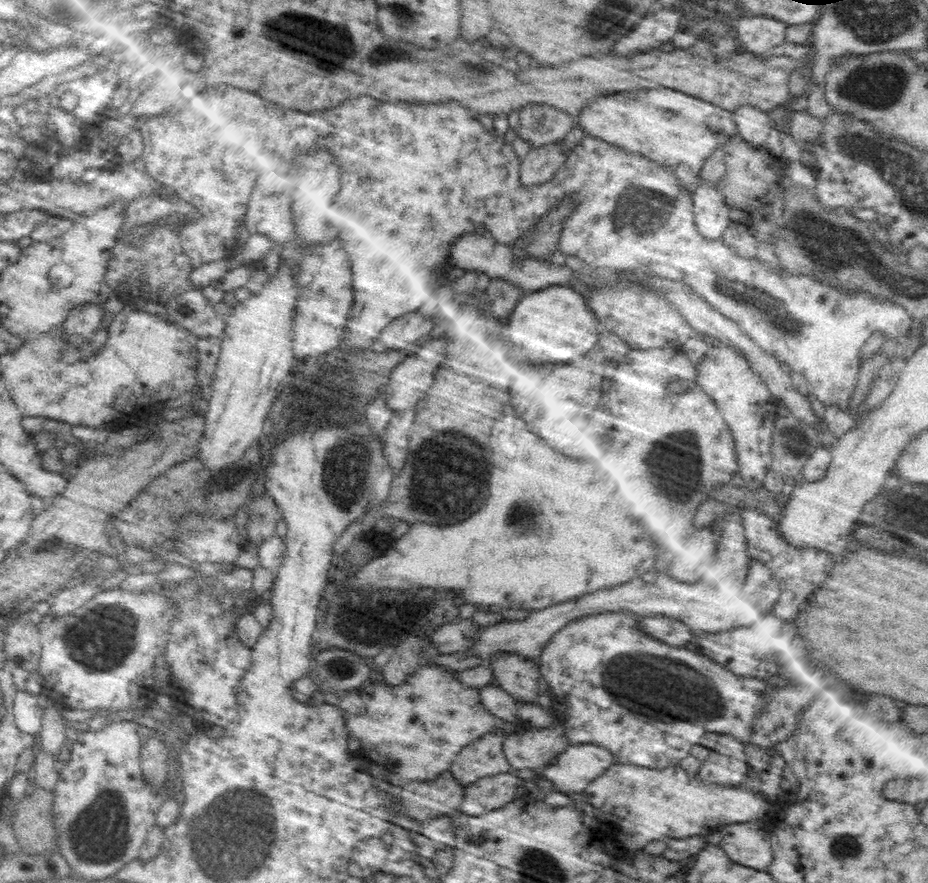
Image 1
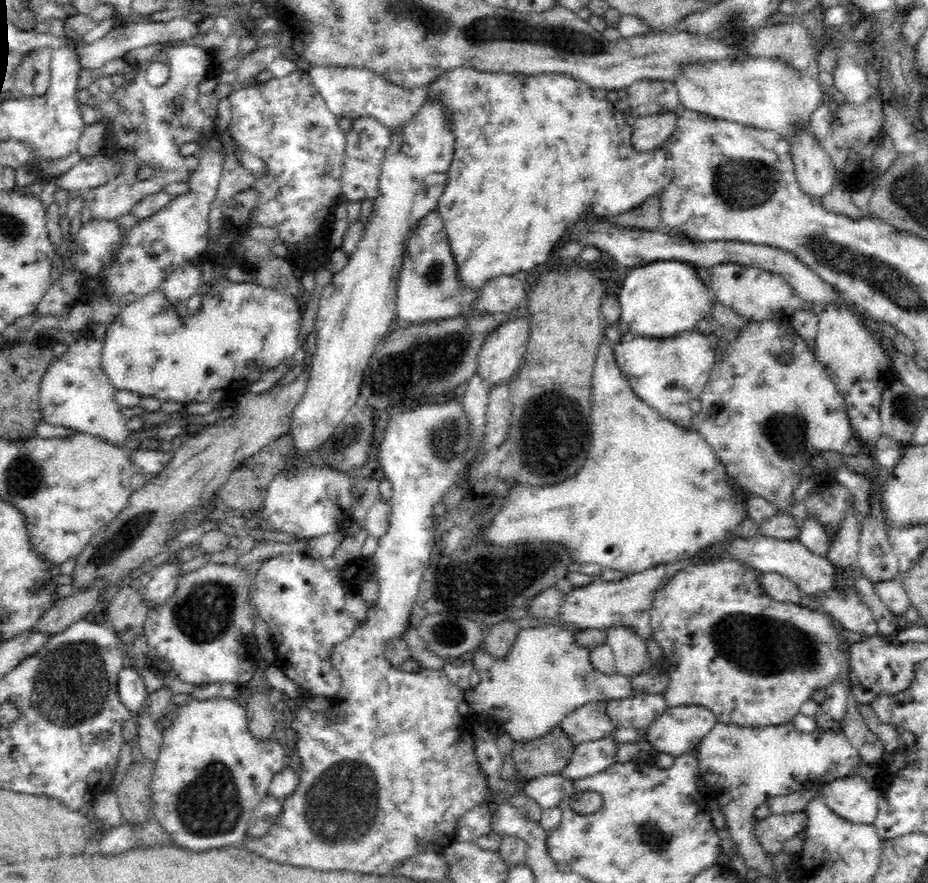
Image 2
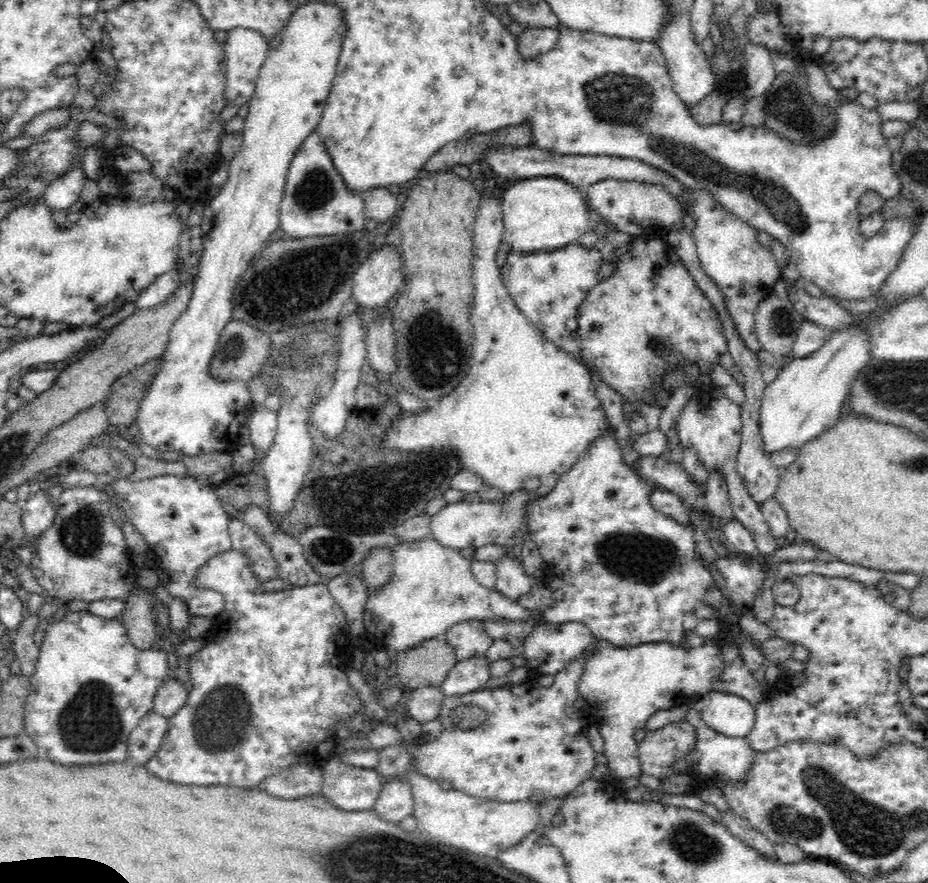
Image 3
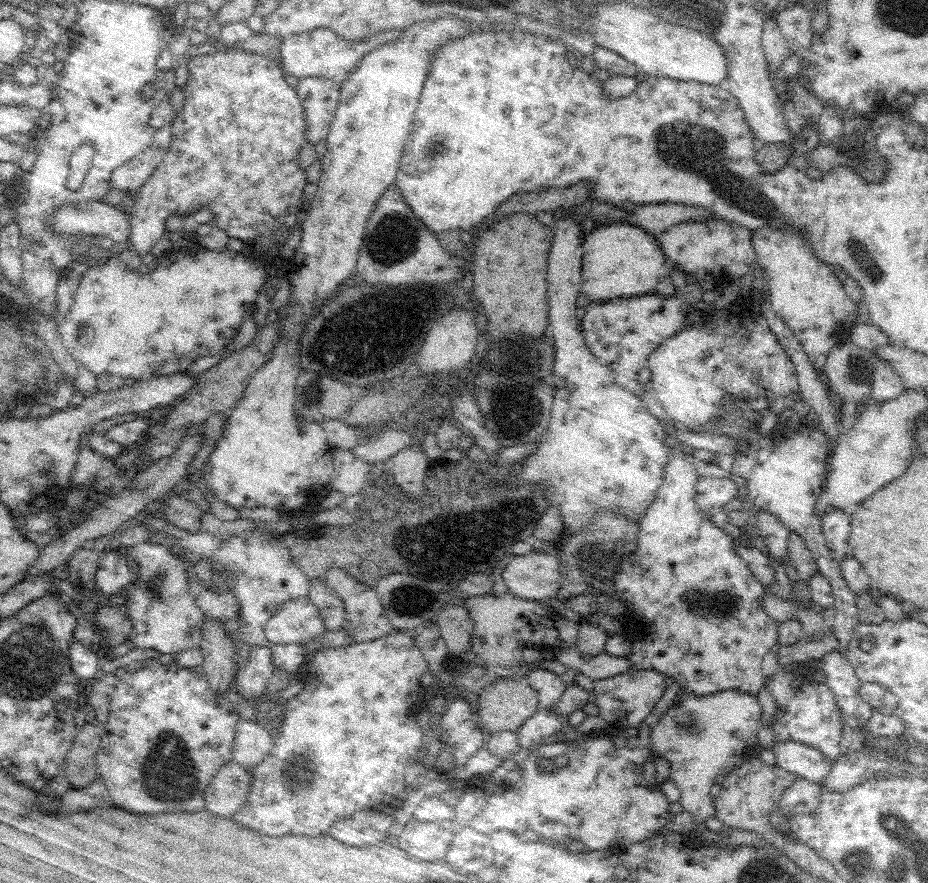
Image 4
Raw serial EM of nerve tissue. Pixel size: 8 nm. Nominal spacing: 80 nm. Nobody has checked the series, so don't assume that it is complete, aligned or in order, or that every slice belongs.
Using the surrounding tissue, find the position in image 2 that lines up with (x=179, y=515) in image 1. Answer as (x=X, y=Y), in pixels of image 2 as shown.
(x=280, y=486)

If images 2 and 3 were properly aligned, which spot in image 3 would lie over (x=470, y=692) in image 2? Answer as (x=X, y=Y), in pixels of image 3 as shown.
(x=351, y=609)

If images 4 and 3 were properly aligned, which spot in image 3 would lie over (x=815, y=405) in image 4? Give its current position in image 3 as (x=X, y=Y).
(x=738, y=357)

